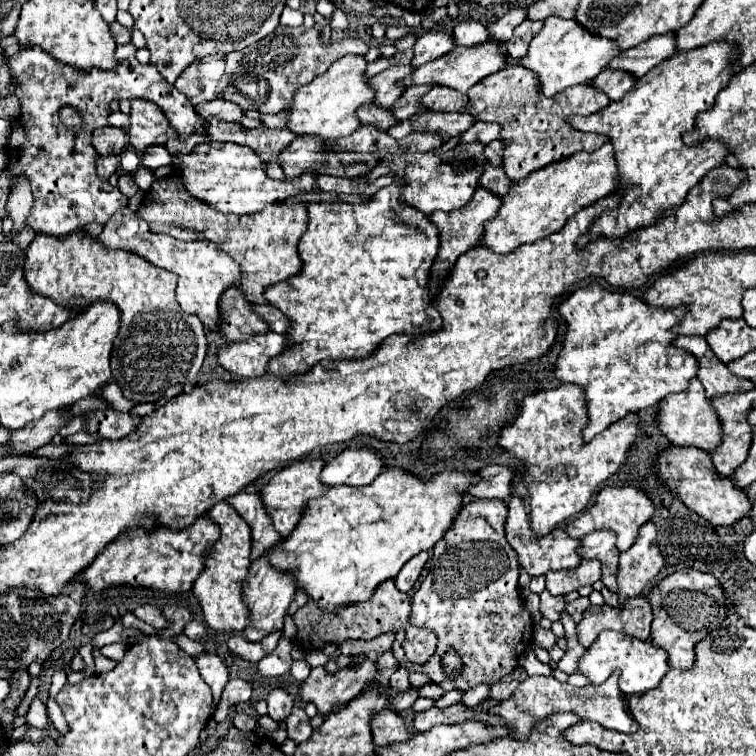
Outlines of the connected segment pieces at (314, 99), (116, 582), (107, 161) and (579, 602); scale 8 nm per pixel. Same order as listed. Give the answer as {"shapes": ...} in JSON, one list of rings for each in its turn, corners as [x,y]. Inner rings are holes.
{"shapes":[[[[346,55],[330,65],[324,75],[318,75],[312,83],[298,87],[290,105],[288,105],[288,121],[286,127],[296,135],[316,135],[324,141],[336,141],[354,133],[360,127],[356,117],[356,109],[364,103],[370,103],[374,97],[374,89],[368,87],[366,77],[366,61],[360,55]]],[[[206,515],[196,519],[190,527],[182,531],[168,531],[166,527],[154,527],[154,531],[144,535],[142,529],[132,529],[120,539],[110,543],[94,563],[78,575],[78,579],[92,589],[102,593],[108,587],[144,587],[154,591],[168,593],[186,593],[192,589],[192,583],[204,569],[204,557],[218,539],[218,527]]],[[[114,155],[100,157],[98,163],[96,163],[96,167],[98,167],[98,175],[100,175],[102,179],[108,179],[108,177],[118,169],[118,159],[116,159]]],[[[578,597],[573,603],[570,603],[568,607],[566,607],[566,611],[570,613],[570,617],[578,623],[580,619],[582,619],[582,613],[590,606],[590,601],[588,597]]]]}

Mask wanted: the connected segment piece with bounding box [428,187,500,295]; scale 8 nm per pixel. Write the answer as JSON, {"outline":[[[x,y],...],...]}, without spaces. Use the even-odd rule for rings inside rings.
{"outline":[[[478,187],[470,199],[470,203],[466,203],[466,207],[460,207],[458,211],[450,211],[450,213],[444,213],[444,211],[434,211],[428,219],[438,227],[438,233],[440,233],[440,249],[438,249],[438,255],[434,259],[434,267],[430,269],[430,293],[438,293],[440,291],[440,285],[444,283],[444,279],[448,277],[450,269],[454,267],[456,259],[466,253],[468,249],[472,249],[474,245],[478,245],[480,237],[482,237],[482,223],[486,219],[492,219],[500,209],[500,197],[496,197],[494,193],[490,193],[488,189],[484,187]]]}

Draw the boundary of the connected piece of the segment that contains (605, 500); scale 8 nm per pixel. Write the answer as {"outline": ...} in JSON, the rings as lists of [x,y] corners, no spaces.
{"outline":[[[604,487],[598,491],[594,505],[584,509],[576,519],[572,519],[566,527],[566,533],[572,539],[582,539],[584,535],[596,529],[610,529],[618,537],[618,551],[626,551],[638,537],[638,529],[652,517],[654,505],[652,501],[636,487]]]}

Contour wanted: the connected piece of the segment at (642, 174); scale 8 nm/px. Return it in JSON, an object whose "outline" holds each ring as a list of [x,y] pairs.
{"outline":[[[714,41],[708,47],[698,47],[686,53],[676,53],[674,57],[662,61],[658,67],[654,67],[652,71],[648,71],[642,79],[636,81],[634,89],[630,89],[626,93],[626,97],[618,103],[610,103],[608,107],[604,107],[602,111],[588,115],[588,117],[570,117],[566,121],[570,121],[570,127],[574,127],[576,131],[584,131],[584,133],[602,133],[610,139],[610,143],[614,145],[614,157],[616,157],[616,165],[618,165],[618,187],[614,189],[614,193],[620,193],[620,203],[616,209],[604,211],[600,217],[596,217],[596,223],[592,223],[586,231],[586,235],[576,239],[576,247],[582,249],[588,243],[592,243],[592,239],[598,237],[626,237],[628,231],[636,231],[640,227],[652,225],[656,217],[660,217],[660,213],[664,209],[674,209],[680,207],[688,195],[688,191],[700,183],[700,179],[714,167],[722,165],[724,159],[728,157],[726,147],[722,143],[714,143],[714,139],[706,139],[698,145],[684,145],[682,135],[686,131],[694,129],[694,119],[698,113],[710,109],[714,105],[714,99],[718,95],[718,91],[722,87],[728,85],[728,81],[732,79],[734,73],[738,73],[742,67],[734,65],[734,57],[736,57],[736,47],[730,43],[722,43],[722,41]]]}

